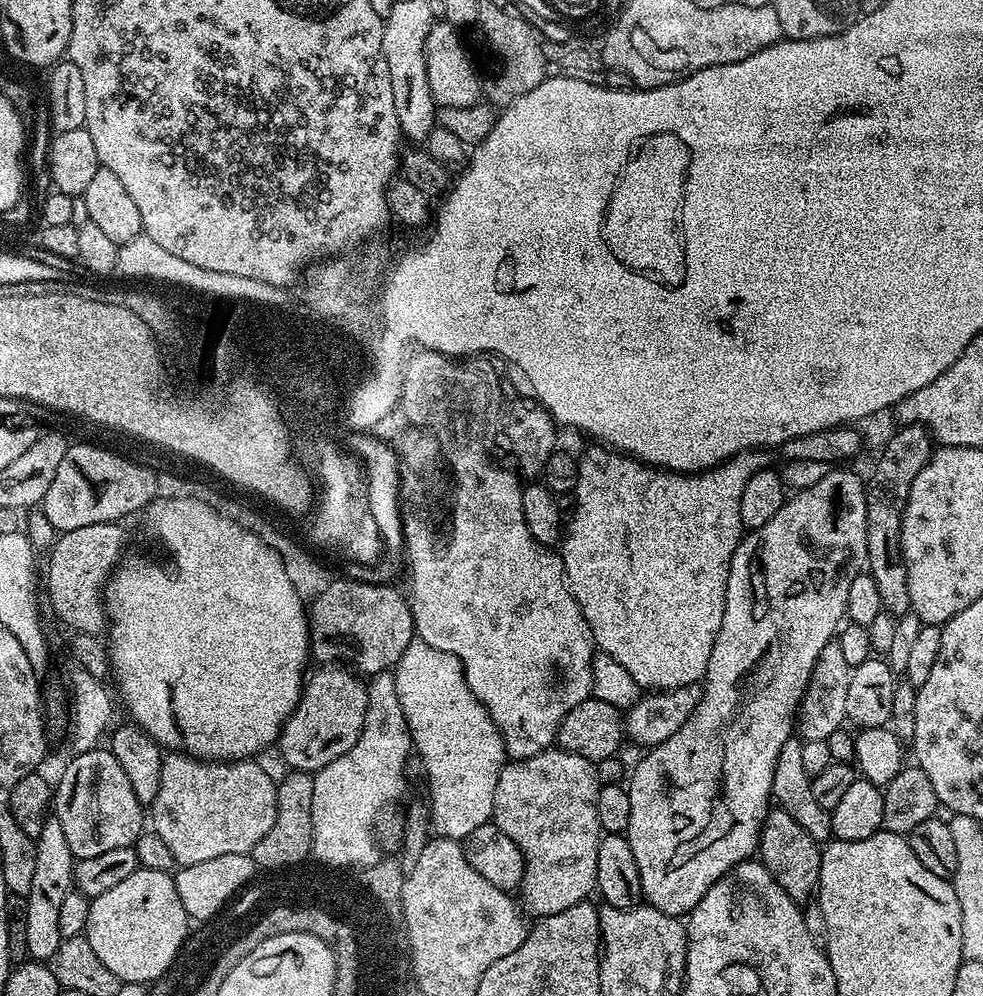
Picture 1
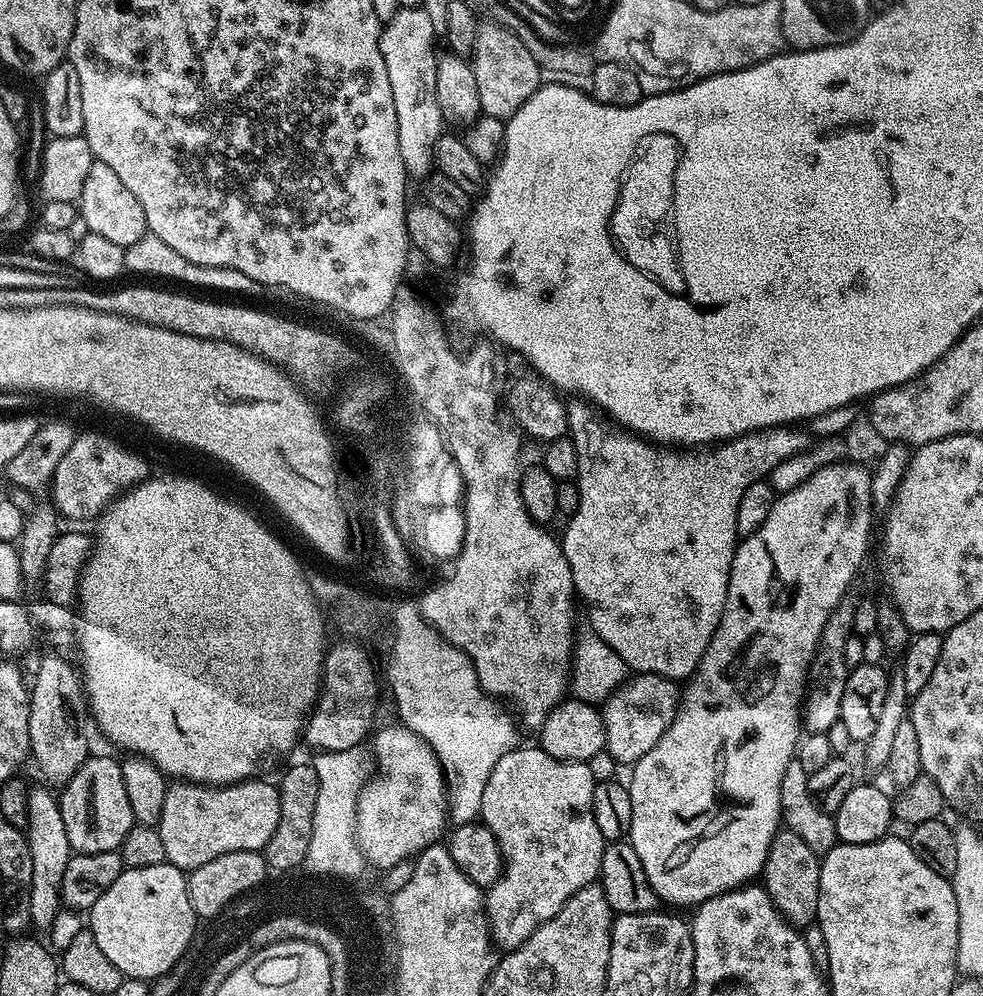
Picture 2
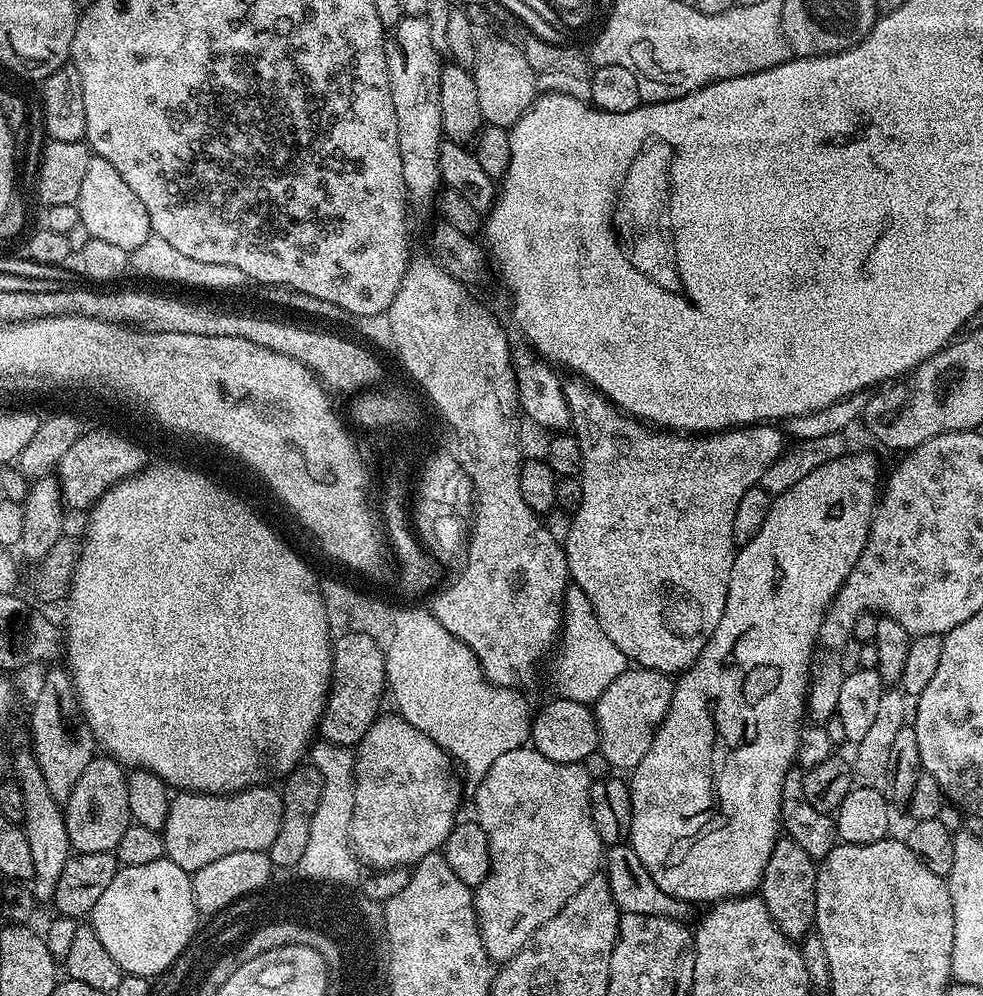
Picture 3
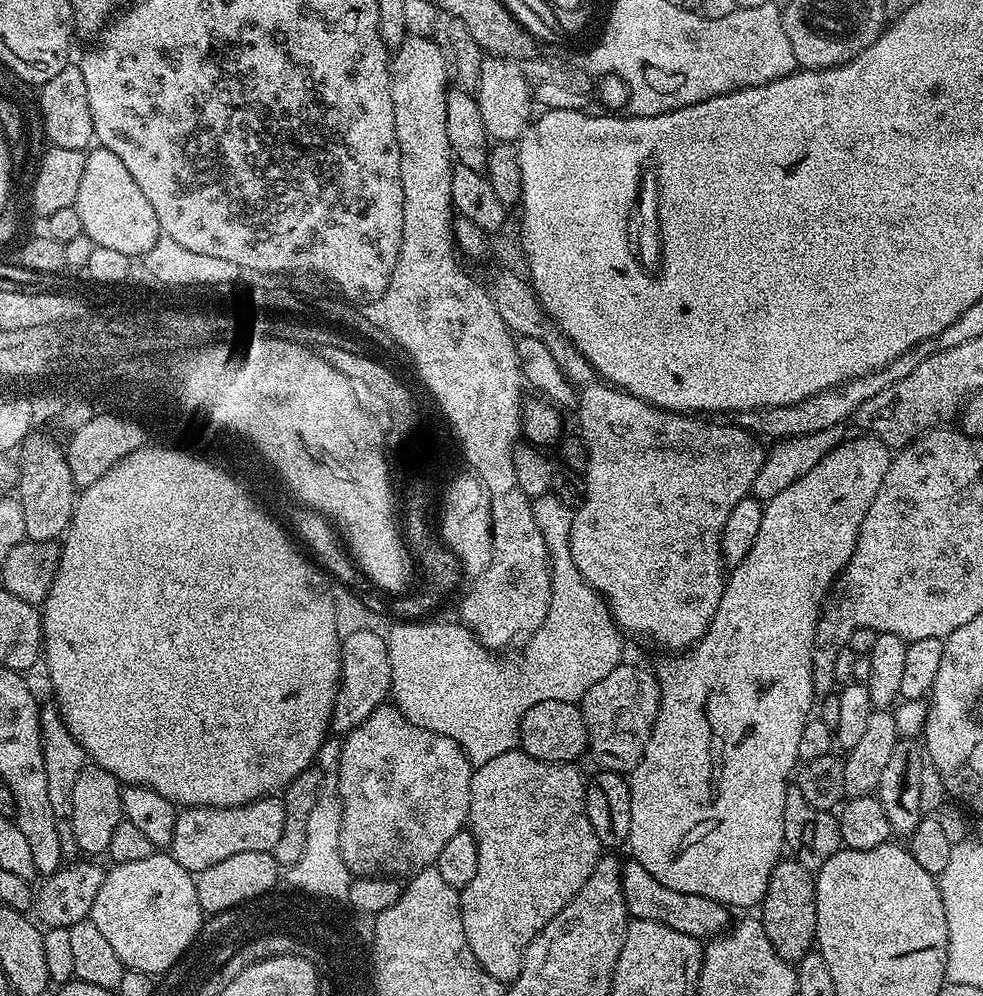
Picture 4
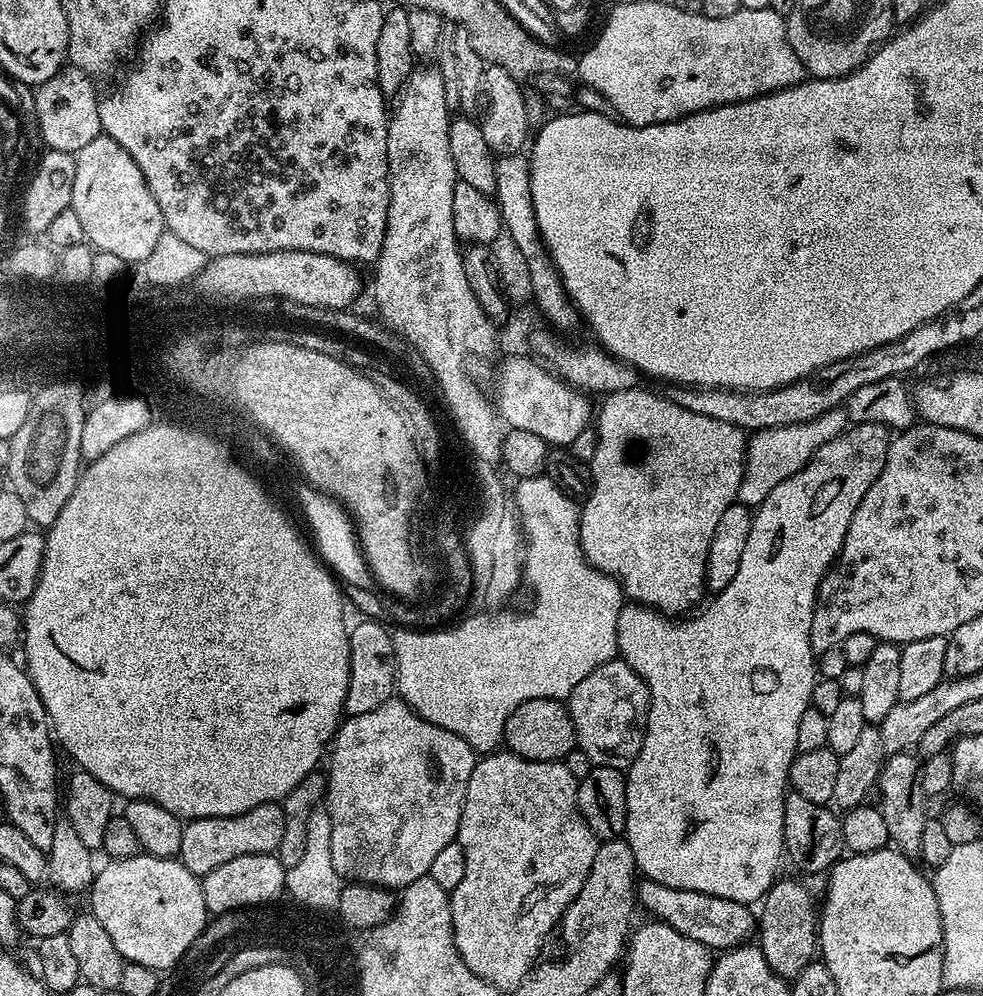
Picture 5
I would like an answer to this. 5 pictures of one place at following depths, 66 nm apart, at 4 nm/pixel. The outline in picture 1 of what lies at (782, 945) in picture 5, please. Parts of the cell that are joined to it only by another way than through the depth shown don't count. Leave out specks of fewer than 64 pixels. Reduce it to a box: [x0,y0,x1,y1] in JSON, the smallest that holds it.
[758,806,821,902]

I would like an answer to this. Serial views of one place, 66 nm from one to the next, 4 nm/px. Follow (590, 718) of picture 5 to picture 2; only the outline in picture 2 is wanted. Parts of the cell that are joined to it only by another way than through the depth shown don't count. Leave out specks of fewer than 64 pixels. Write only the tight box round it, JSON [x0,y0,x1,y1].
[602,674,682,766]

